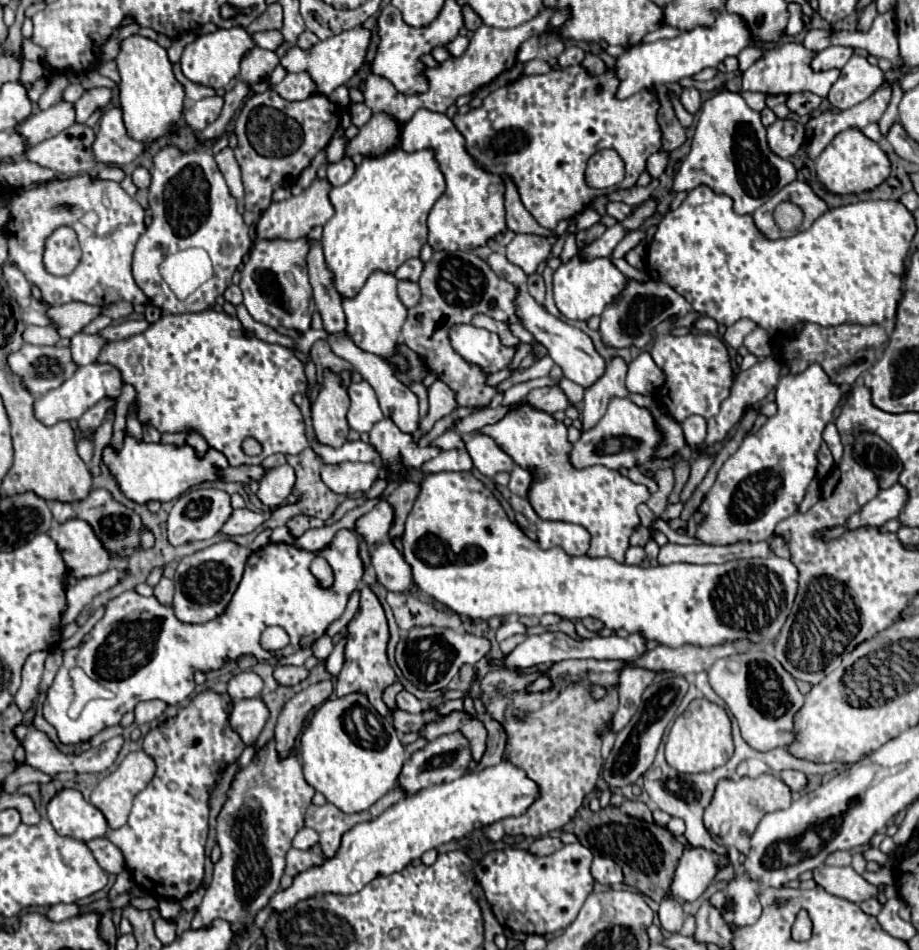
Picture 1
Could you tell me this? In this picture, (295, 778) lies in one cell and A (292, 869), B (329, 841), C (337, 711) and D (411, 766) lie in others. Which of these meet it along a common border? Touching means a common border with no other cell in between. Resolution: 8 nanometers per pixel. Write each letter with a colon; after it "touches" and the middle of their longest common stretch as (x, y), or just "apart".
A: touches (285, 861)
B: touches (304, 814)
C: touches (303, 774)
D: apart

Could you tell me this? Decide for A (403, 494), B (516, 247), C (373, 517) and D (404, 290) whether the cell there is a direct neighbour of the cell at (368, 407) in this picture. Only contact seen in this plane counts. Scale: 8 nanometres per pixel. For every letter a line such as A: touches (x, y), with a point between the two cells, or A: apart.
A: apart
B: apart
C: apart
D: apart

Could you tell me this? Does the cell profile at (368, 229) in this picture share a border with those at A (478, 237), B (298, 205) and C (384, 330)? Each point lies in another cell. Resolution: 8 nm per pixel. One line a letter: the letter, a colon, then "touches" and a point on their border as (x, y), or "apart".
A: touches (443, 177)
B: touches (332, 206)
C: touches (366, 281)

